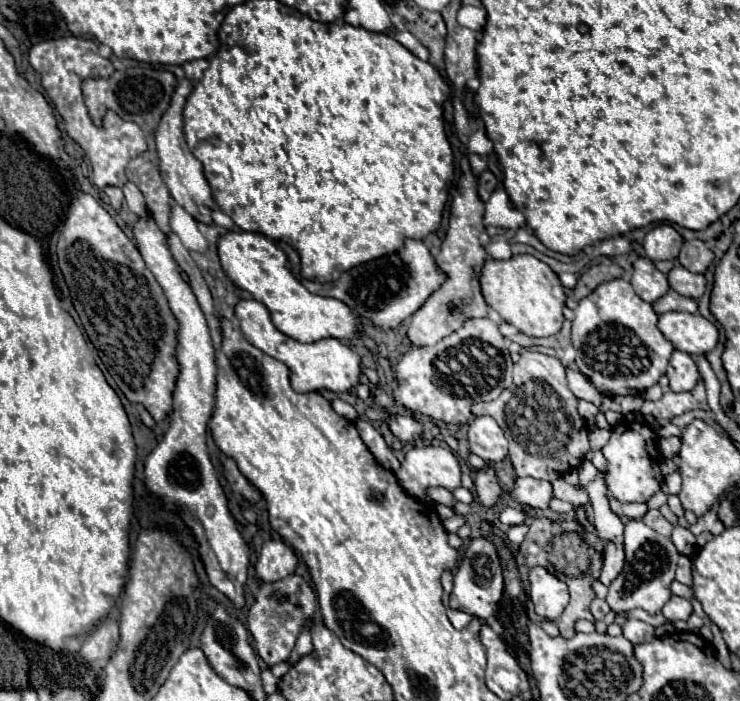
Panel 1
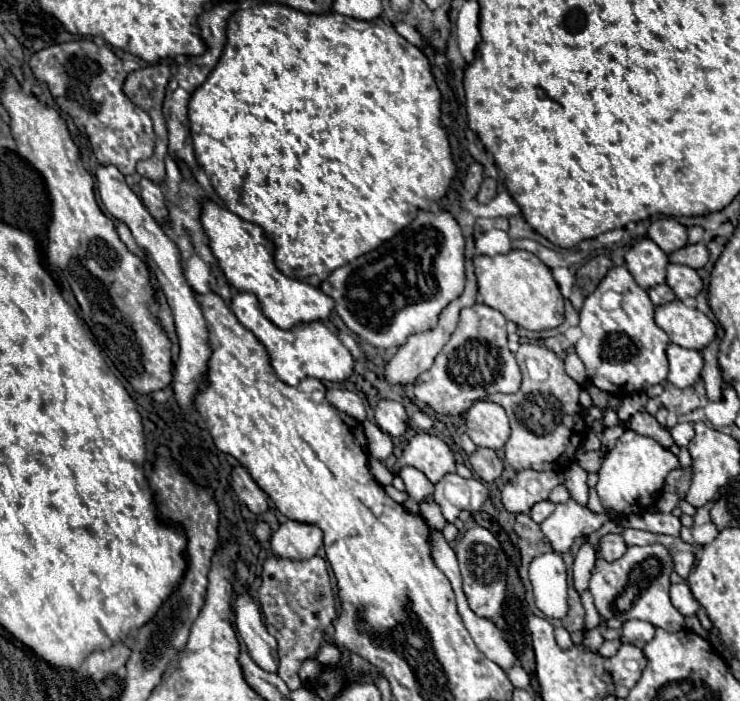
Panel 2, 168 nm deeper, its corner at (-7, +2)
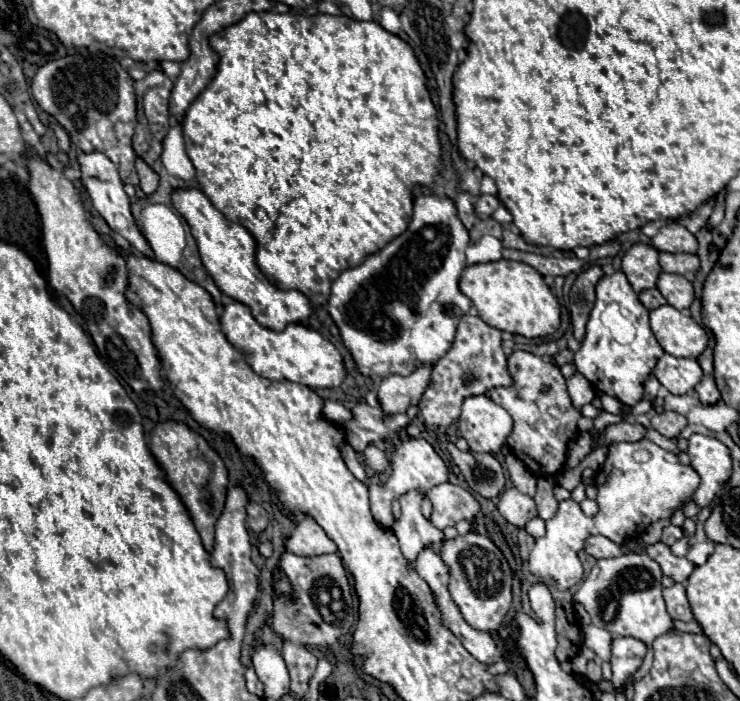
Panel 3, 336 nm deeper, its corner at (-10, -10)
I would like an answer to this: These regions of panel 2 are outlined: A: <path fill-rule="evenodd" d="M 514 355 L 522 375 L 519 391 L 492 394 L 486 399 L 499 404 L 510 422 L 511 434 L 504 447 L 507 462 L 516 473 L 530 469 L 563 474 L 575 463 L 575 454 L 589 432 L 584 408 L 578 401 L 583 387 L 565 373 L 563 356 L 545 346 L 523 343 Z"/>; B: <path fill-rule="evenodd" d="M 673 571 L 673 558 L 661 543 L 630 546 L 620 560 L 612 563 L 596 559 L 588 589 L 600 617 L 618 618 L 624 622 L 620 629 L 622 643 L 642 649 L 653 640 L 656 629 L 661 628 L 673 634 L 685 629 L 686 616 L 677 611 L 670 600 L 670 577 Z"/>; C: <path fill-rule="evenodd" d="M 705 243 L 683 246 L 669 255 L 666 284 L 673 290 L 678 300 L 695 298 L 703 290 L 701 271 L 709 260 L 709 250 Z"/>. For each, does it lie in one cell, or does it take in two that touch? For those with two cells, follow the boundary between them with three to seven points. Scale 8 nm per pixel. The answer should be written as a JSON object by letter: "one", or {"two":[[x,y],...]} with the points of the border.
{"A":"one","B":{"two":[[624,622],[631,618],[645,619],[656,628]]},"C":{"two":[[670,263],[683,263],[700,272]]}}

